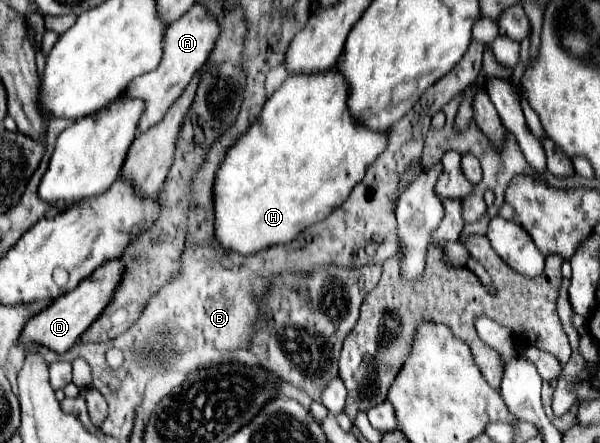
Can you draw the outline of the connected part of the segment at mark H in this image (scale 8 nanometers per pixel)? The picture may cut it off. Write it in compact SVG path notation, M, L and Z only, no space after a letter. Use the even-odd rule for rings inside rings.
M336 67L322 71L322 73L310 73L310 75L290 75L276 91L274 95L266 101L260 117L252 123L252 127L248 129L248 133L244 133L236 145L228 151L226 161L222 163L222 167L216 173L216 183L214 183L214 209L216 209L216 239L218 243L222 243L228 249L240 251L242 255L250 255L250 251L258 251L264 247L272 247L272 245L280 245L280 243L290 243L292 239L296 239L296 235L300 231L304 231L306 227L322 221L324 217L328 217L336 207L340 207L350 191L364 179L366 169L378 159L378 155L386 149L388 143L388 135L386 131L372 131L366 125L360 125L348 109L348 83L344 81L344 75L340 71L336 71Z

